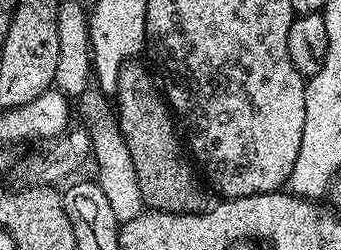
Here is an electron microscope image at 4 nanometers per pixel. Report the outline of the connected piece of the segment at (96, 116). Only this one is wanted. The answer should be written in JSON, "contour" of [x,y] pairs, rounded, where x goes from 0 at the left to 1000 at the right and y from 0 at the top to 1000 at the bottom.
{"contour":[[[270,316],[249,348],[246,372],[223,388],[223,460],[226,472],[232,460],[238,484],[232,496],[264,556],[270,636],[276,620],[287,668],[282,724],[317,792],[346,884],[361,892],[413,856],[422,816],[396,668],[387,660],[384,612],[349,532],[343,480],[328,476],[328,436],[326,424],[320,436],[317,412],[317,388],[287,356],[287,332]]]}

